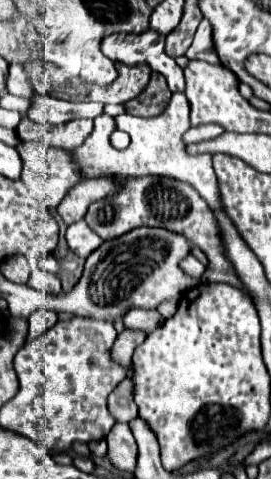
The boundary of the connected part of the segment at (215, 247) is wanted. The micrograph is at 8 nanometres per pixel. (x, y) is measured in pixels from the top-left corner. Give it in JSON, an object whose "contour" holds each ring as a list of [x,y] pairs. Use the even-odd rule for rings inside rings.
{"contour":[[[125,178],[123,186],[125,190],[121,194],[105,198],[101,202],[93,202],[89,206],[87,216],[83,220],[93,232],[97,232],[103,240],[117,238],[139,226],[161,226],[175,234],[183,234],[185,238],[189,238],[191,244],[199,246],[209,260],[209,266],[203,274],[205,282],[229,282],[233,286],[241,286],[235,270],[223,256],[223,246],[219,240],[219,230],[213,212],[191,186],[185,186],[183,182],[171,178]]]}

